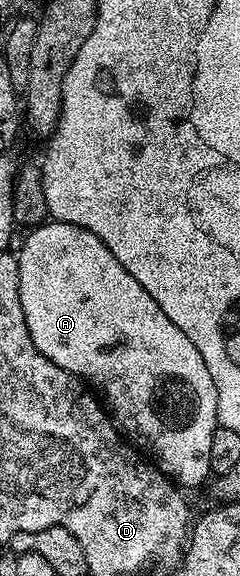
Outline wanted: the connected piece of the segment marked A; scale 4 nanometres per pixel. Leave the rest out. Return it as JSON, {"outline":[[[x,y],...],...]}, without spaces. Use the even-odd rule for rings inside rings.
{"outline":[[[44,222],[32,227],[28,232],[31,233],[28,234],[23,249],[18,249],[17,255],[19,258],[21,306],[25,310],[25,322],[29,326],[33,346],[37,346],[37,350],[41,350],[41,354],[45,354],[45,358],[49,358],[49,362],[61,366],[61,370],[82,378],[92,389],[97,390],[98,395],[105,401],[109,415],[115,421],[119,431],[140,449],[148,448],[151,451],[150,459],[168,480],[184,489],[195,488],[198,484],[205,483],[207,476],[212,475],[209,466],[209,446],[213,442],[219,415],[217,414],[217,386],[213,386],[213,378],[209,378],[209,370],[205,366],[205,361],[201,359],[201,354],[197,354],[197,346],[193,346],[193,342],[189,342],[189,338],[185,338],[185,334],[181,334],[181,330],[177,326],[173,326],[173,322],[167,317],[165,310],[161,310],[161,306],[157,306],[157,302],[153,302],[153,298],[145,290],[145,286],[141,286],[141,282],[137,282],[137,278],[133,278],[133,274],[129,274],[125,270],[125,266],[121,266],[121,262],[117,262],[117,258],[113,258],[109,246],[105,246],[105,242],[101,242],[101,238],[97,238],[97,234],[93,234],[81,226],[58,222]]]}

